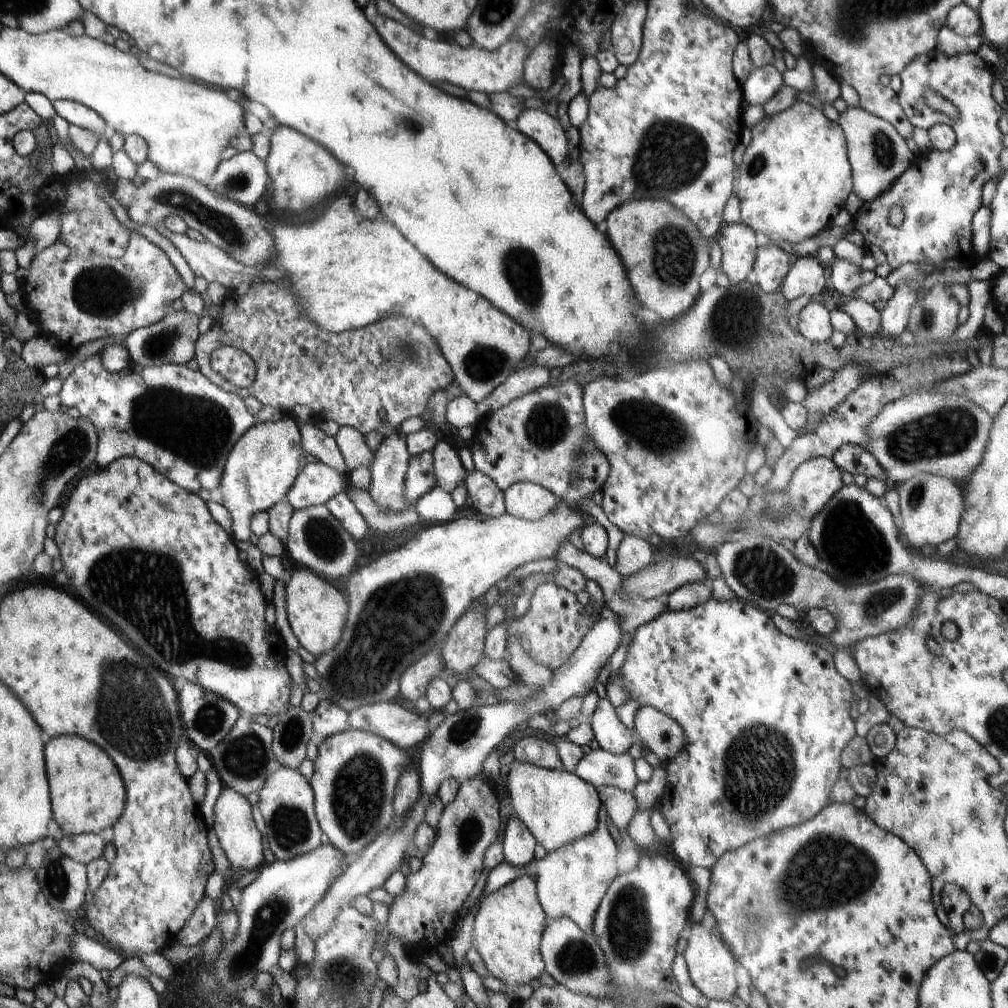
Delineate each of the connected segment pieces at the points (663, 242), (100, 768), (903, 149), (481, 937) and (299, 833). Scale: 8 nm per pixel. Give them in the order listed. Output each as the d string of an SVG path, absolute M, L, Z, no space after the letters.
M636 199L616 206L605 222L607 228L604 234L610 246L616 250L626 270L628 282L634 290L634 296L642 306L662 316L666 321L679 318L694 306L701 294L700 277L711 266L711 259L707 252L707 239L696 229L690 218L666 200Z
M76 736L52 737L44 754L53 818L64 837L100 833L118 822L125 810L126 788L120 770L100 746Z
M859 106L846 108L839 114L837 124L842 128L846 140L853 192L862 202L870 202L890 190L916 157L916 153L912 153L908 148L906 139L898 134L898 130L890 122L870 114Z
M524 874L493 894L486 895L473 913L473 948L482 957L490 974L511 990L529 984L545 972L540 944L551 920L538 902L536 888L534 877Z
M284 766L278 768L278 771L266 780L264 788L258 792L254 800L264 817L270 850L277 861L288 862L327 843L315 816L312 788L298 769Z

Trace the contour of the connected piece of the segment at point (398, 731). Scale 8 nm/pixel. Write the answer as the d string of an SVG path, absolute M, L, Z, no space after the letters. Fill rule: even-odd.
M395 701L366 704L350 710L349 727L378 734L402 749L426 742L430 734L428 715L412 712Z

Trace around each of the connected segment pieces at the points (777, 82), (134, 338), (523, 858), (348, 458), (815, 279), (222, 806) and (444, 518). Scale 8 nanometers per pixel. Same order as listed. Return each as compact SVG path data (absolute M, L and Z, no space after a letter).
M774 65L754 67L746 82L741 85L742 100L752 106L764 105L776 96L784 84L783 75Z
M184 309L181 312L173 312L162 318L160 322L152 326L134 330L126 338L123 347L128 350L131 363L140 366L161 366L164 364L184 364L194 359L194 346L200 337L198 317L188 314Z
M520 818L508 819L502 827L501 838L504 862L512 868L526 867L535 859L537 842Z
M350 426L340 427L336 434L335 442L346 462L349 474L360 466L370 467L374 460L374 452L366 445L365 437Z
M816 256L793 258L790 272L781 288L786 301L801 296L819 299L827 284L825 270Z
M224 787L213 807L214 825L212 835L215 836L226 854L228 862L234 870L247 870L252 872L265 864L263 855L262 836L258 831L252 815L253 799L240 796L232 788Z
M439 487L432 488L430 492L426 492L416 502L414 508L422 516L422 519L440 523L452 521L456 510L460 510L452 501L450 494Z

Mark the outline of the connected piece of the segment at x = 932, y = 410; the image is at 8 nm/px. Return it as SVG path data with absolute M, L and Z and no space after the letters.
M921 393L886 404L868 424L868 442L862 446L876 458L892 485L901 485L919 473L938 474L966 482L986 452L993 418L978 404L956 394Z

